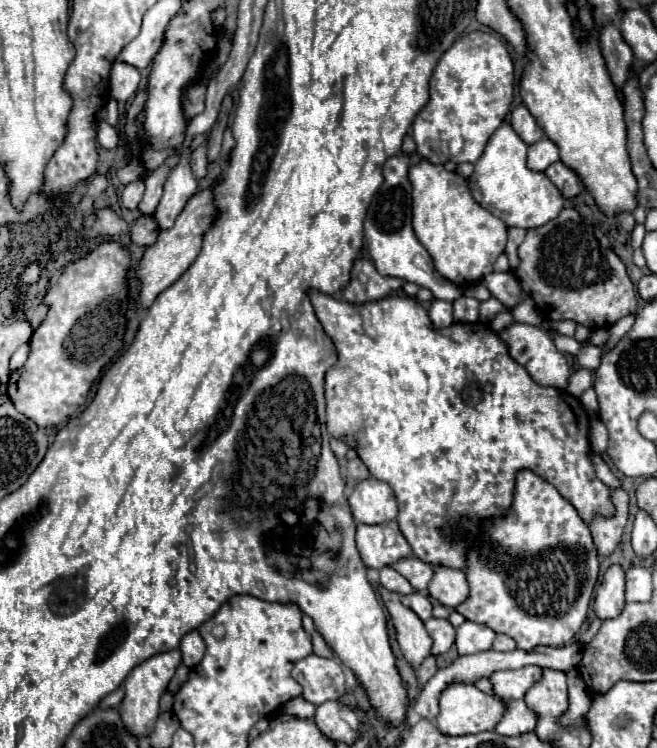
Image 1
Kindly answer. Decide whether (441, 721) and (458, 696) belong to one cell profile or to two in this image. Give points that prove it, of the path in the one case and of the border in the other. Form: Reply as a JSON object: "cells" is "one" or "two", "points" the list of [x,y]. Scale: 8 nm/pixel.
{"cells":"one","points":[[458,713]]}

